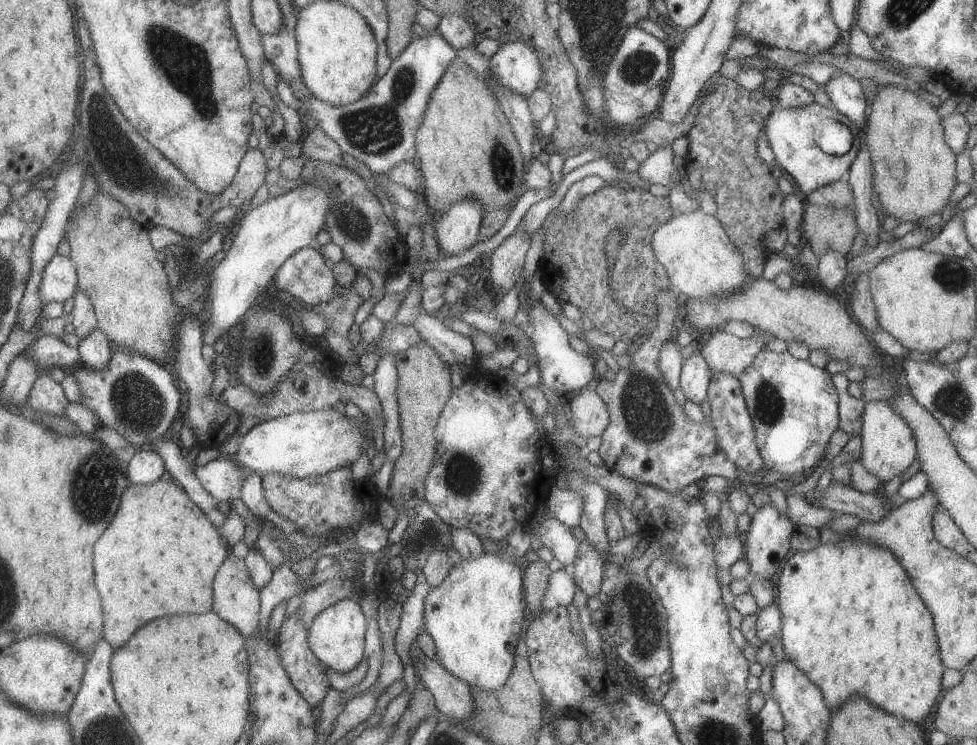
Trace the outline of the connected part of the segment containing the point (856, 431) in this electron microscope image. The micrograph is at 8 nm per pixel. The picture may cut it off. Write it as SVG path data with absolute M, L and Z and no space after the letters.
M845 372L831 375L834 386L839 396L839 428L849 434L850 438L861 434L863 425L863 412L867 403L863 398L857 399L850 396L847 391L849 384Z

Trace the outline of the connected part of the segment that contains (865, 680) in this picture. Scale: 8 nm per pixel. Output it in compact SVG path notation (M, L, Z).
M847 536L840 543L821 544L818 548L813 548L809 551L792 553L785 560L775 583L777 584L776 592L779 594L776 602L781 610L782 626L780 640L785 656L795 663L822 691L824 700L831 710L840 708L852 696L860 696L860 698L868 698L874 706L878 706L878 708L882 708L886 712L892 712L894 716L900 716L900 718L906 718L910 722L916 722L916 724L920 724L932 712L932 708L936 704L936 698L938 698L938 694L943 689L941 682L945 669L935 633L935 622L932 613L928 610L918 592L916 592L908 573L890 550L868 544L867 541L861 541L857 537Z

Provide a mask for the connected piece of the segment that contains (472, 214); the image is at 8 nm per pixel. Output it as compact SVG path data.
M460 199L436 222L435 233L439 250L451 256L462 254L479 240L479 228L485 212L479 201Z

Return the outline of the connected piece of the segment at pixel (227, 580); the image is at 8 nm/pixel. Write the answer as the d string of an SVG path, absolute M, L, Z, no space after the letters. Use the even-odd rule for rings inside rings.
M230 554L220 565L218 572L213 580L213 608L212 610L220 616L222 620L229 622L236 627L240 634L251 635L258 629L260 620L260 596L259 590L252 582L247 564L244 559Z

